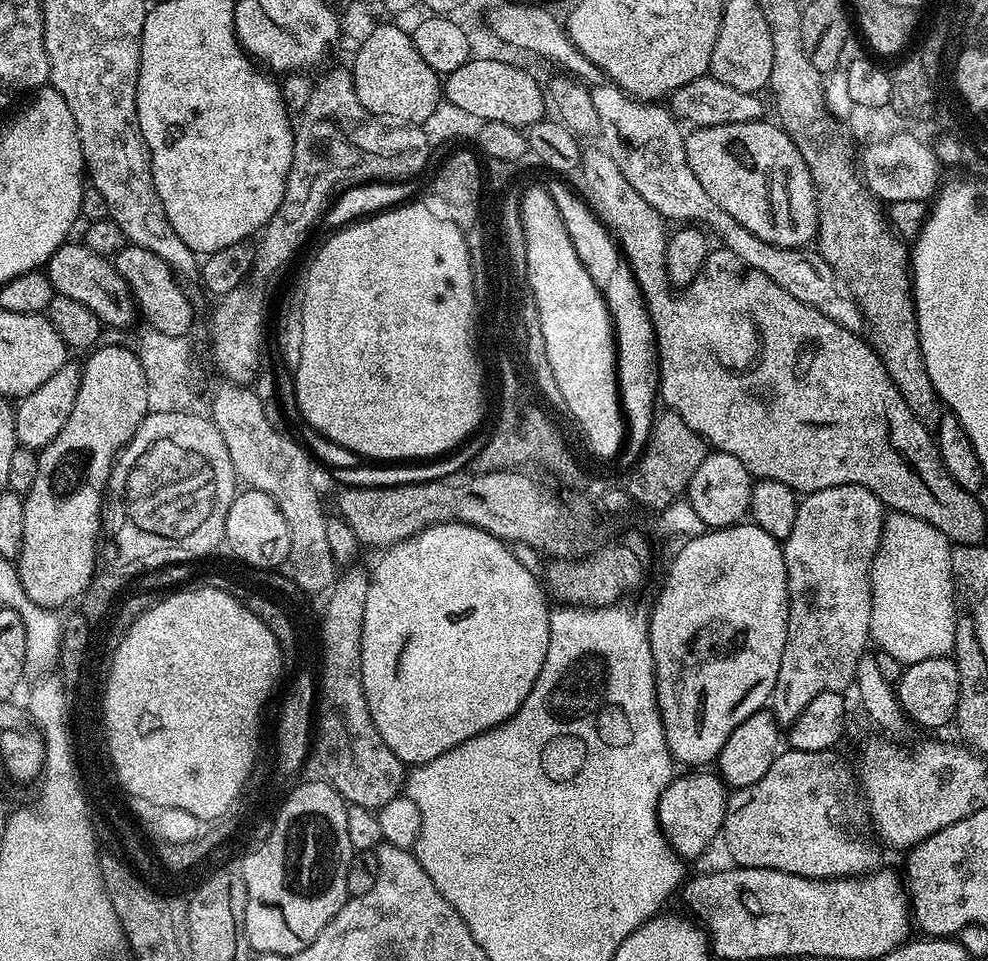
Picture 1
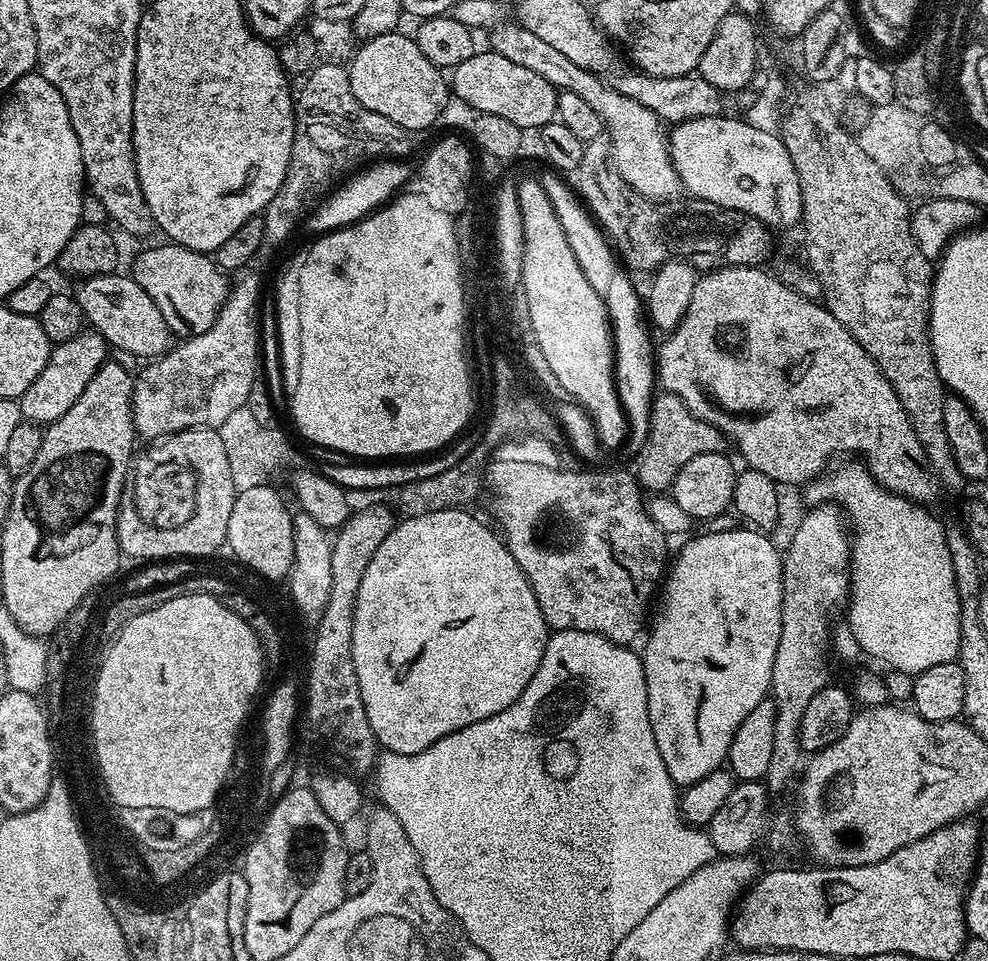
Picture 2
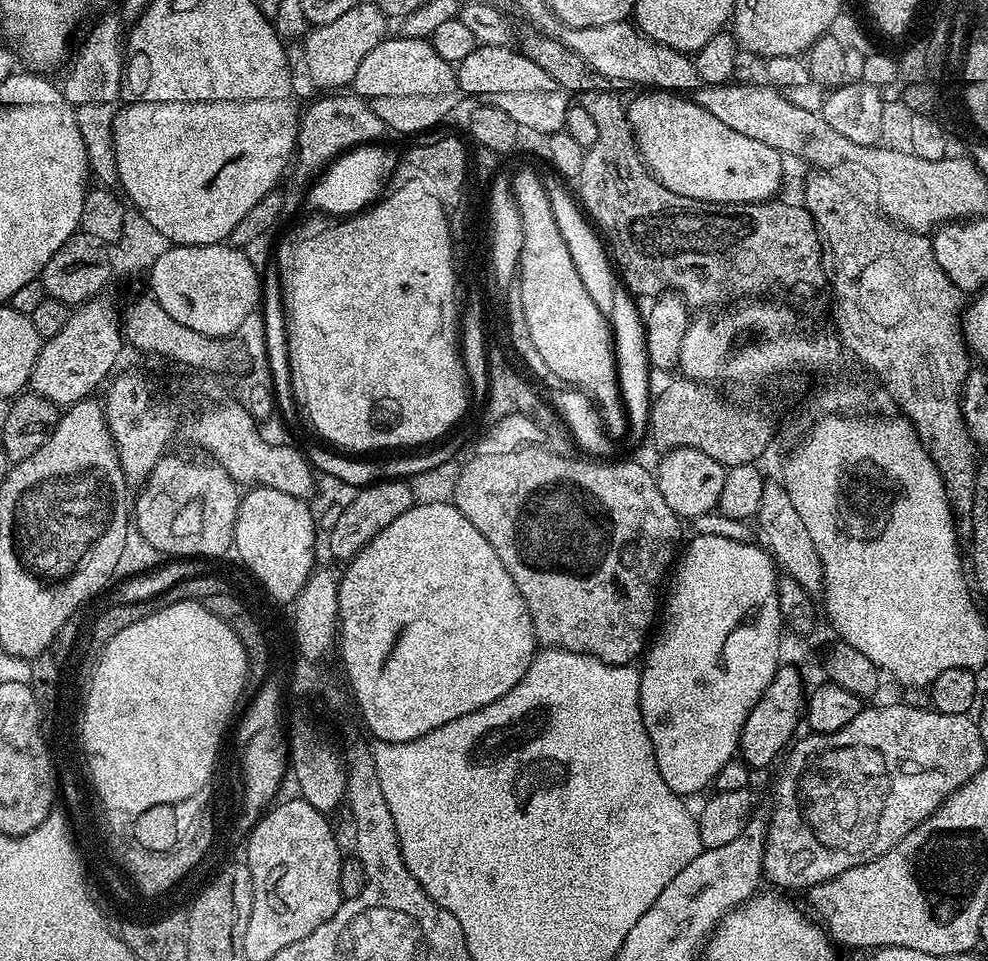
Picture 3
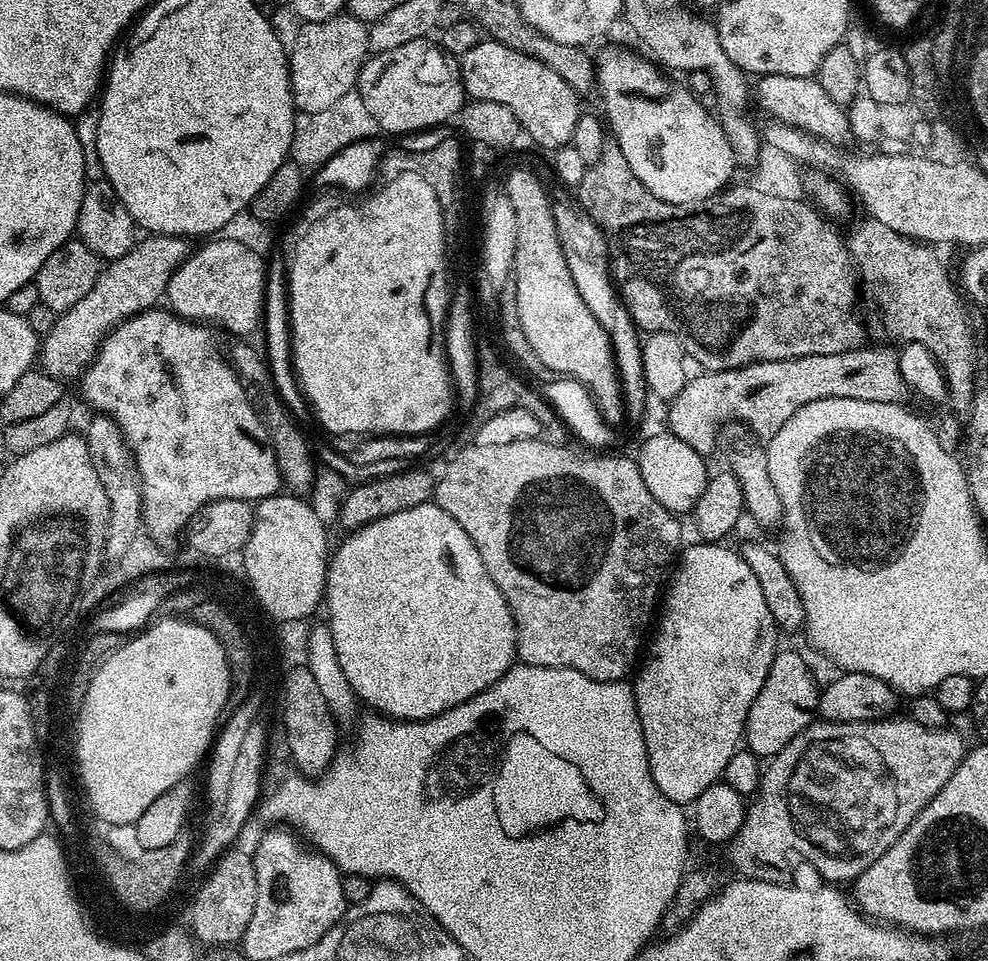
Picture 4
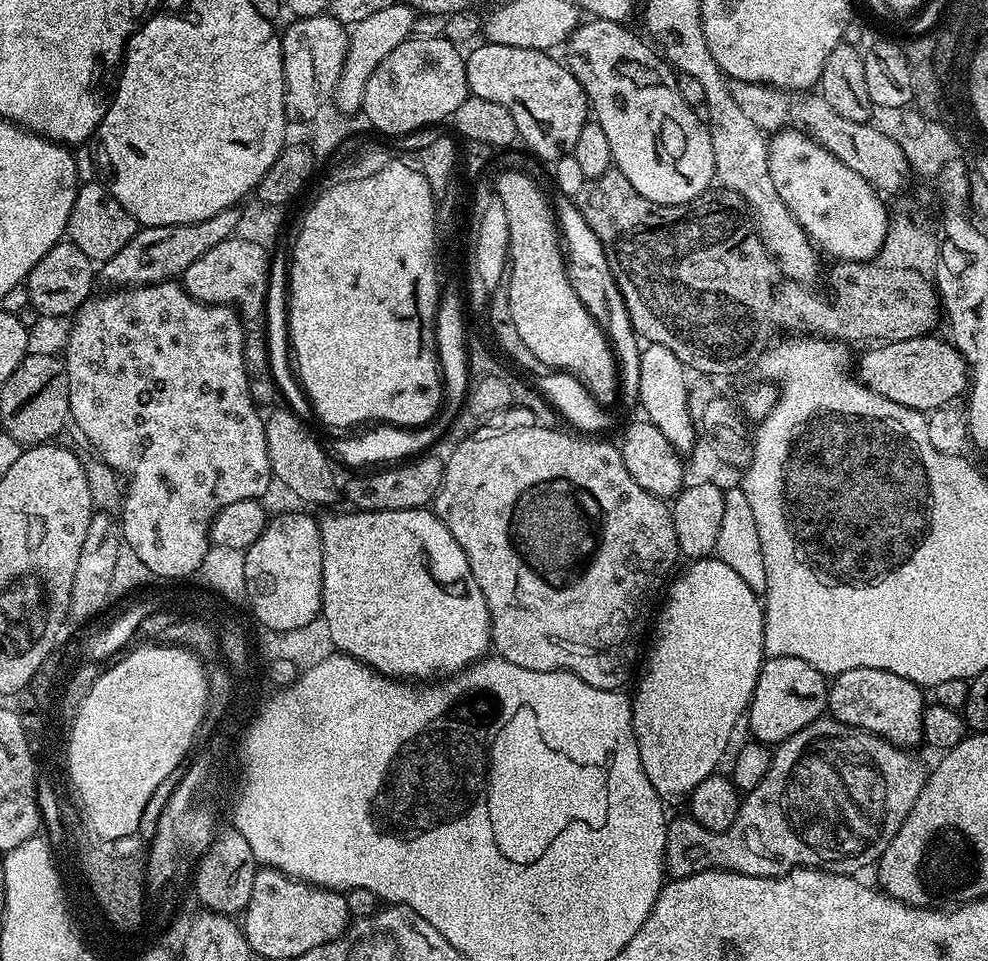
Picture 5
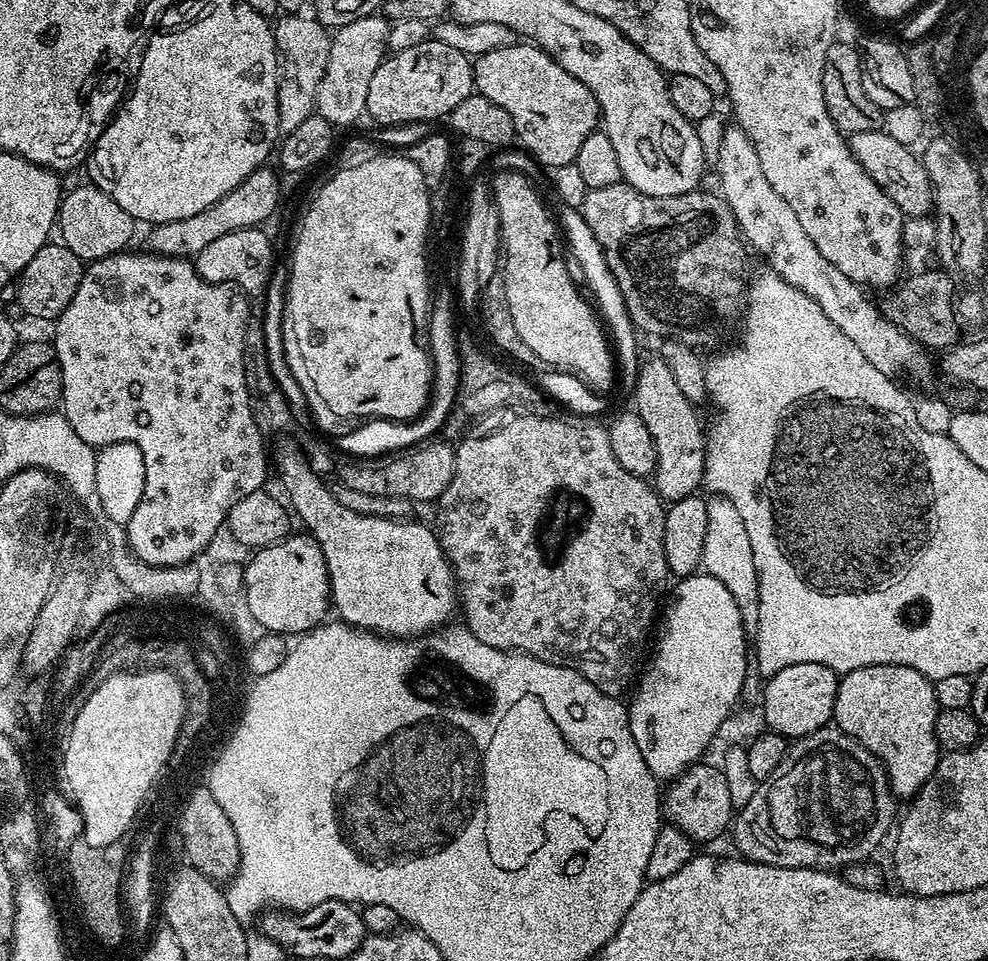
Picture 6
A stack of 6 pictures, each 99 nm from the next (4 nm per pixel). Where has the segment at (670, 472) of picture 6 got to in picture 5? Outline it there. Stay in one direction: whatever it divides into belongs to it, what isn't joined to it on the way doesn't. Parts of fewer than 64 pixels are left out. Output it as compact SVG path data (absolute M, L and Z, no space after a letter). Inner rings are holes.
M645 343L640 349L640 399L639 407L644 407L643 415L662 430L662 435L681 454L688 454L695 446L696 430L687 408L687 396L690 387L689 373L684 363L674 354L674 350L666 350L666 346Z

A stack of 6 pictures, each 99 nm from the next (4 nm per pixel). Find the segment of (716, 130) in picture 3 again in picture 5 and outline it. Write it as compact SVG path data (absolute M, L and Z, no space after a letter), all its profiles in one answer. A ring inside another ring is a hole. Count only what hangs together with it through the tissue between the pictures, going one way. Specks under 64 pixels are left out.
M585 19L566 41L566 63L588 95L595 123L606 130L615 171L624 175L626 182L630 182L642 198L650 198L650 202L685 204L713 187L716 174L714 146L701 113L699 116L697 109L683 97L672 65L657 49L655 52L651 48L653 45L643 35L640 36L635 36L628 26L618 21Z

